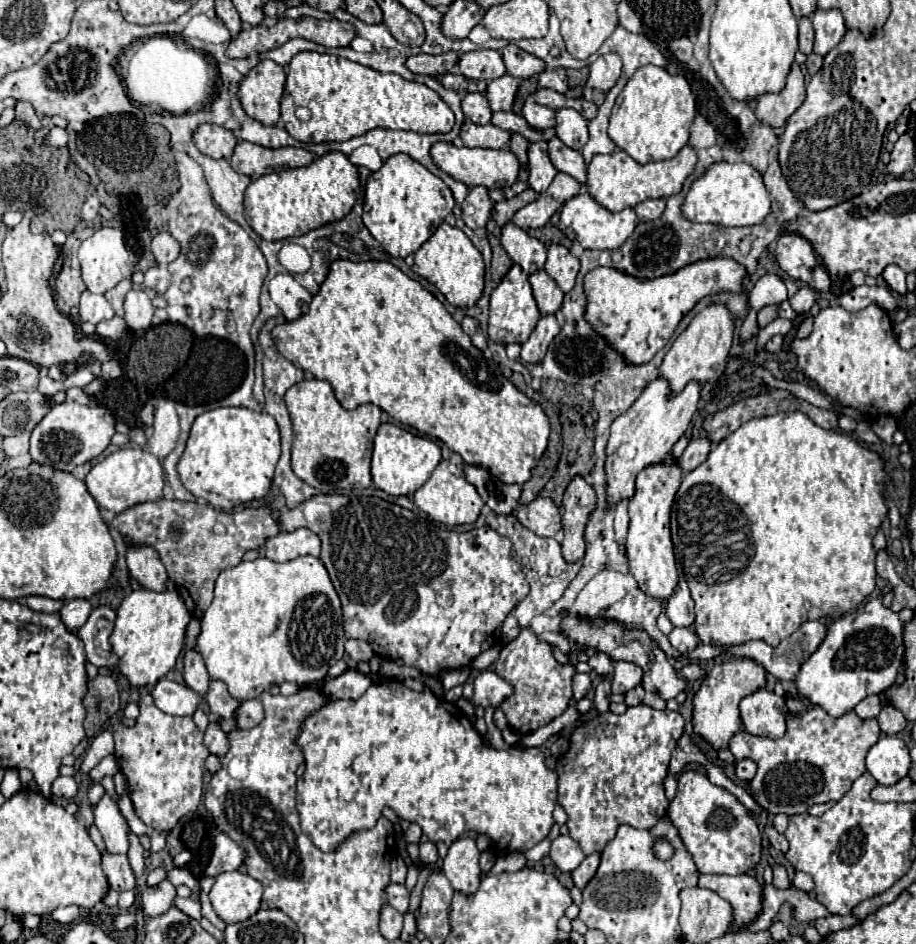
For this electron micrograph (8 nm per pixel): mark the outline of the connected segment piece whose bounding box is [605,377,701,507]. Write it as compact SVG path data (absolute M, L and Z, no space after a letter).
M665 379L651 381L639 399L613 421L611 437L607 443L607 459L605 459L605 475L607 475L607 501L609 507L617 505L623 499L631 499L635 493L635 477L641 469L655 465L661 457L671 453L671 447L679 441L679 437L687 431L693 413L697 411L699 401L699 383L689 383L679 395L669 397L669 385Z

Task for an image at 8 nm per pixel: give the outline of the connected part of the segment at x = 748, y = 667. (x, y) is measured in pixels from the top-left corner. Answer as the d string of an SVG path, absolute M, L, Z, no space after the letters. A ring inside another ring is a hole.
M731 659L715 663L711 673L703 679L699 691L693 695L693 731L699 733L713 749L727 749L735 733L743 731L739 701L757 689L765 687L765 669L753 659Z

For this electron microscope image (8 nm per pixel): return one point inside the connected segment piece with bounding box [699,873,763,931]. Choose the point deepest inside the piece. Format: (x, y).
(744, 893)

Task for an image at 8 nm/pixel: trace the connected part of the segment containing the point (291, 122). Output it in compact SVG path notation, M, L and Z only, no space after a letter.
M301 51L287 65L281 125L297 141L347 141L375 127L447 133L453 129L453 123L453 111L433 89L417 81L407 81L397 73L379 73L345 57L317 51Z

